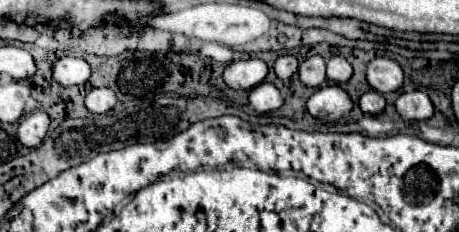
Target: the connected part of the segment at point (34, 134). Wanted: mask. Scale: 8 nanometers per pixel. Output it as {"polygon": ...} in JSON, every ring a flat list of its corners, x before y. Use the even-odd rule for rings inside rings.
{"polygon":[[34,111,20,119,18,141,26,147,38,147,46,137,50,127,50,117,44,111]]}

